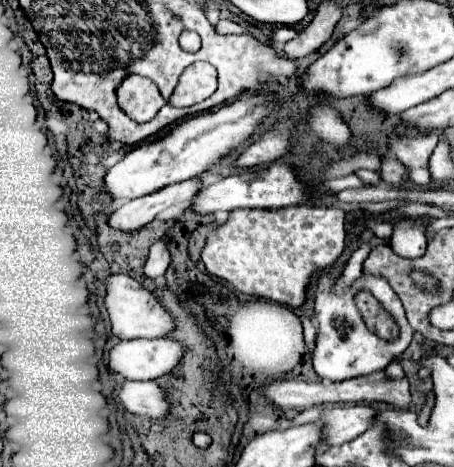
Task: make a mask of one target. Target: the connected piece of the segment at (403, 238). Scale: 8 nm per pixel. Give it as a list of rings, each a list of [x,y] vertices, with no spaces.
[[[401,218],[393,224],[391,248],[403,258],[419,258],[425,252],[425,234],[421,230],[423,222],[415,218]]]

